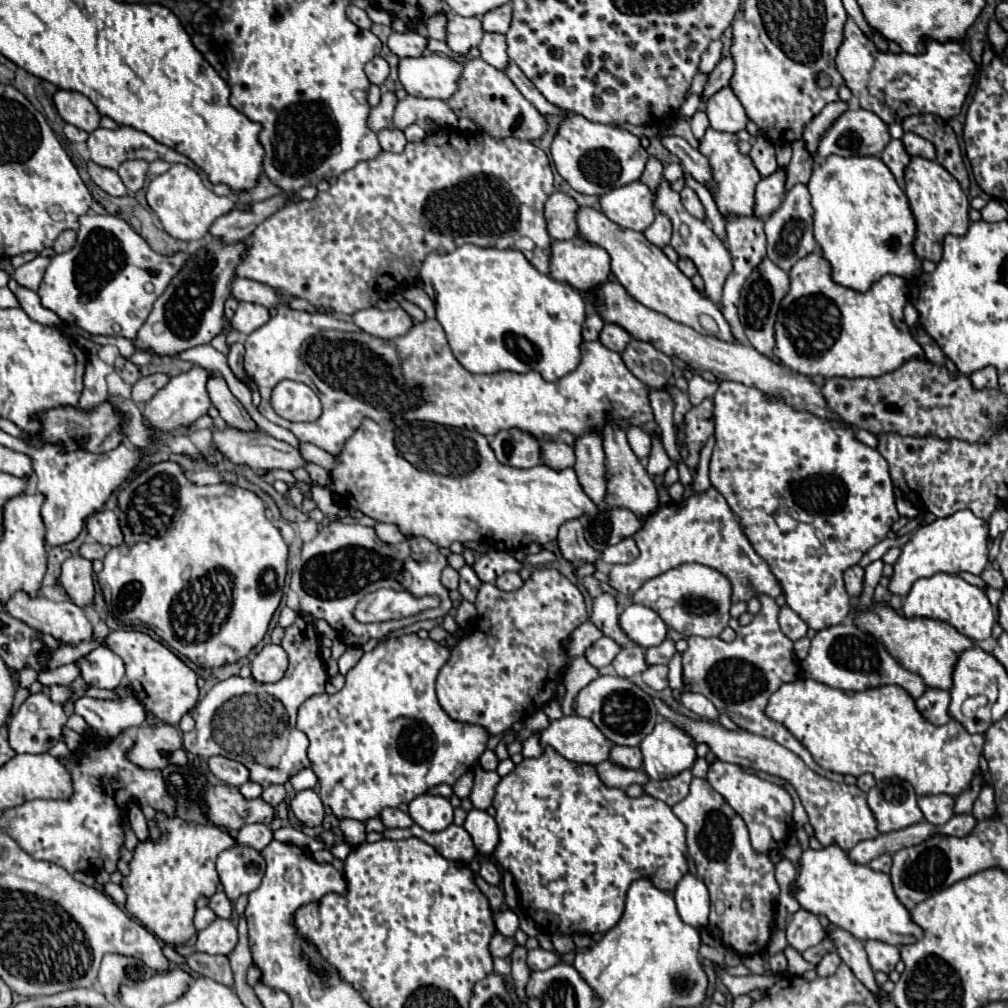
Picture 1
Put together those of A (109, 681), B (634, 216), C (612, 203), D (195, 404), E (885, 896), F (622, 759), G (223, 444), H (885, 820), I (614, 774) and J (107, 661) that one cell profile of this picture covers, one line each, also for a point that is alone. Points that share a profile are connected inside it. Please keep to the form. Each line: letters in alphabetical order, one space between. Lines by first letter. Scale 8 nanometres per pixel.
A J
B C
D
E
F
G
H
I

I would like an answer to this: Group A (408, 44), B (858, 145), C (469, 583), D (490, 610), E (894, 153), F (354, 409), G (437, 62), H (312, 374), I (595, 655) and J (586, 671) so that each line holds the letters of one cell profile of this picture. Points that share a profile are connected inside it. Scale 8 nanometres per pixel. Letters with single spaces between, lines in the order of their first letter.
A
B
C
D
E
F H
G
I
J

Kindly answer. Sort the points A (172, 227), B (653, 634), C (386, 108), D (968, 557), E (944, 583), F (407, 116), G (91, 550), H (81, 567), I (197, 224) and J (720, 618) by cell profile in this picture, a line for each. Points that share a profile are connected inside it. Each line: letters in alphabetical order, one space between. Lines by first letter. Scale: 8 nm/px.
A I
B
C
D
E
F
G
H
J

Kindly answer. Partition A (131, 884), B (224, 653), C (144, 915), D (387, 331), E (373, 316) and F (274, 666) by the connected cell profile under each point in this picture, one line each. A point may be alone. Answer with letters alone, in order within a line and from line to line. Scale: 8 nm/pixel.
A C
B
D E
F

